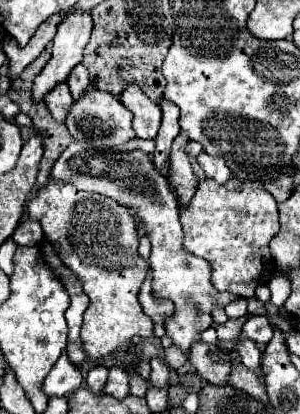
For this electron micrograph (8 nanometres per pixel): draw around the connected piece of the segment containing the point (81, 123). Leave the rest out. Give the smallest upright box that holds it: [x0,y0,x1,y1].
[64,86,136,148]

